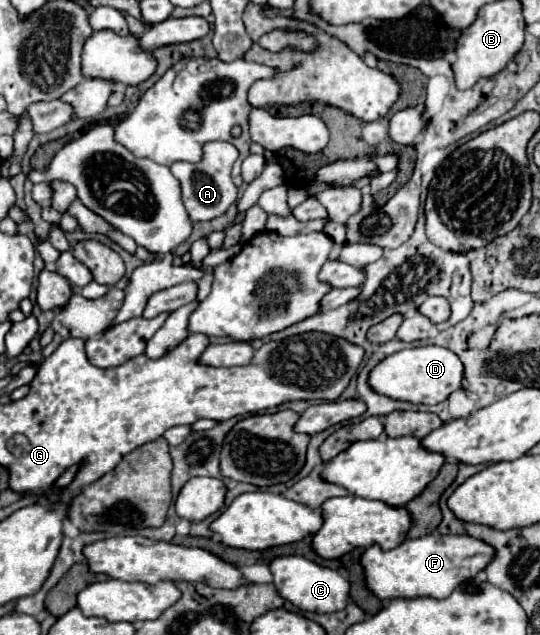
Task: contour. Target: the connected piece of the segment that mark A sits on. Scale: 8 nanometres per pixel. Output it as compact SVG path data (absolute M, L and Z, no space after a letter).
M208 142L204 144L204 156L200 162L174 162L170 166L172 174L182 184L182 200L192 222L218 218L236 202L238 190L230 176L236 158L238 158L238 150L230 142Z

